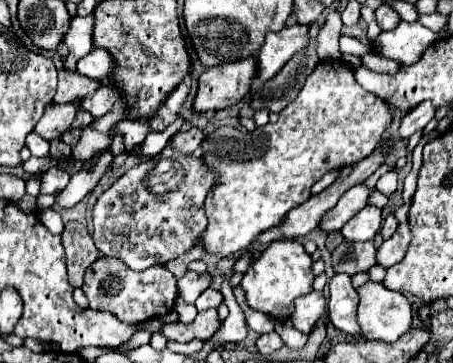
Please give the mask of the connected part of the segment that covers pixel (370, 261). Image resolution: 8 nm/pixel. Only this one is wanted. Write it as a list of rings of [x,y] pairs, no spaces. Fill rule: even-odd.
[[[341,243],[333,251],[333,269],[337,273],[355,275],[375,265],[373,243]]]

